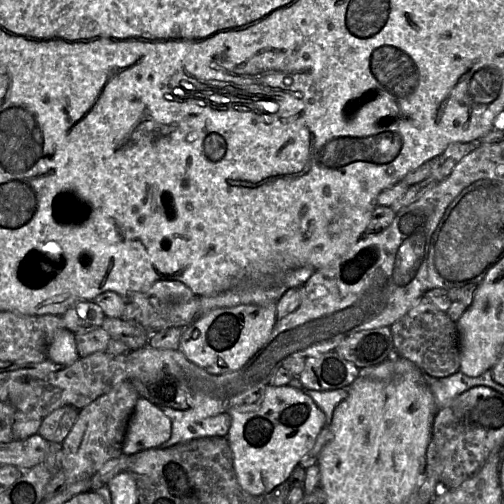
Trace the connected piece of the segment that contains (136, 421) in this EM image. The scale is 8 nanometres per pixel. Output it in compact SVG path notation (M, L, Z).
M139 397L125 435L122 452L132 455L149 448L159 448L172 431L172 423L162 409Z

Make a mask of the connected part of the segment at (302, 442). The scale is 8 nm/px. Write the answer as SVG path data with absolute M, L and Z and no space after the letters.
M267 385L263 390L261 401L243 401L230 407L227 413L231 416L231 426L227 434L233 453L233 464L239 485L251 495L263 495L287 481L301 458L307 454L315 443L320 431L326 425L324 412L314 400L290 385Z

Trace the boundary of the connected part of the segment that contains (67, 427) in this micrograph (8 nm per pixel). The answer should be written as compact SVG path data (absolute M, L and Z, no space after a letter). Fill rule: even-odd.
M74 406L60 407L41 420L38 433L49 442L62 443L75 424L78 413Z

